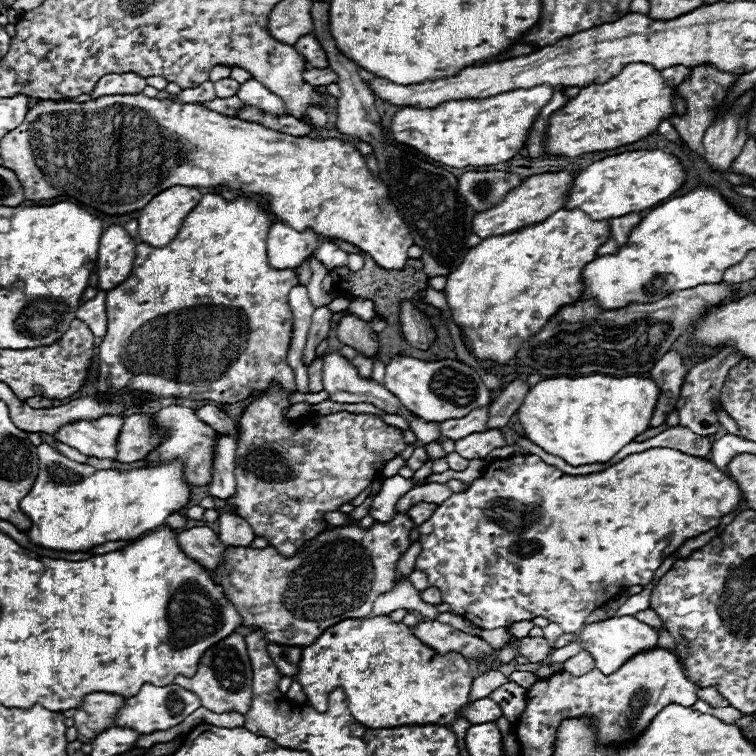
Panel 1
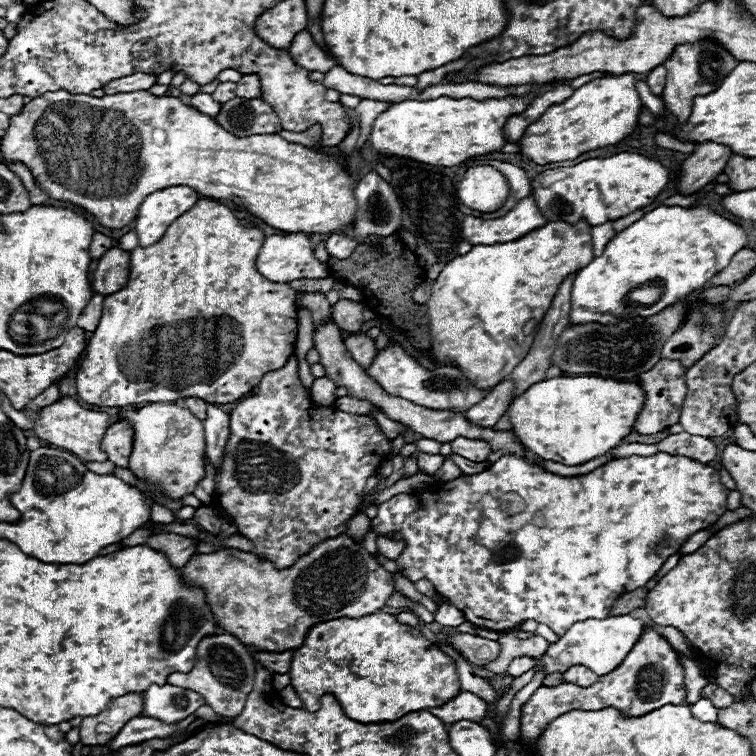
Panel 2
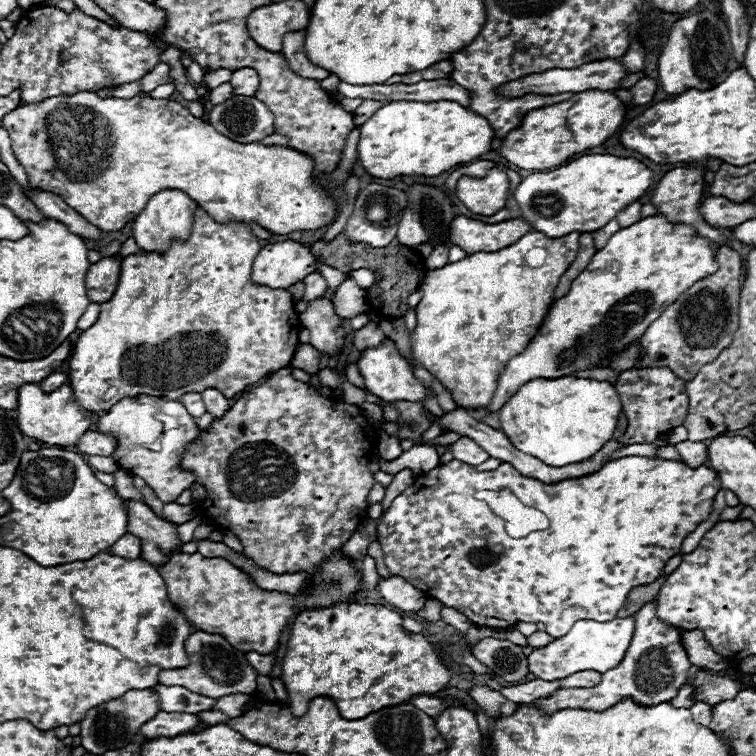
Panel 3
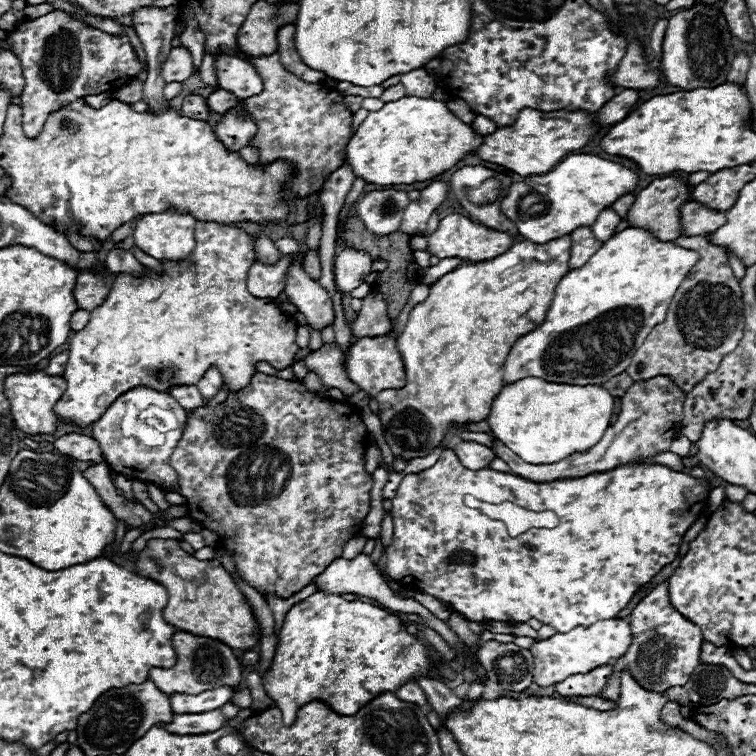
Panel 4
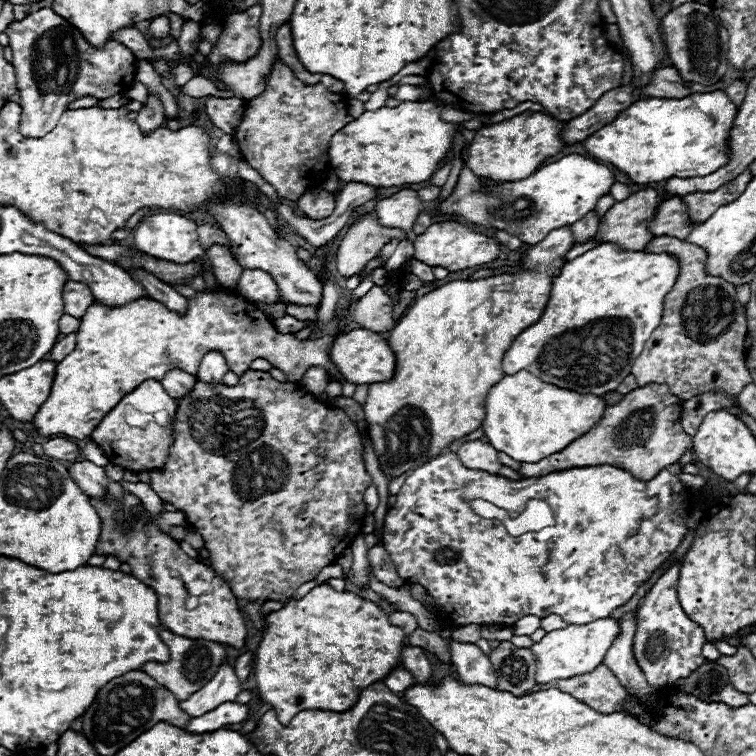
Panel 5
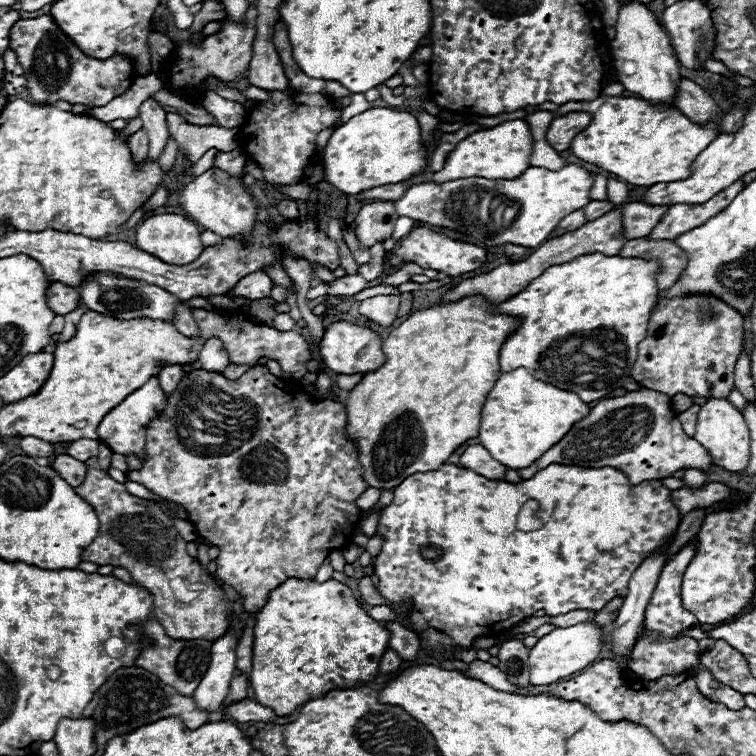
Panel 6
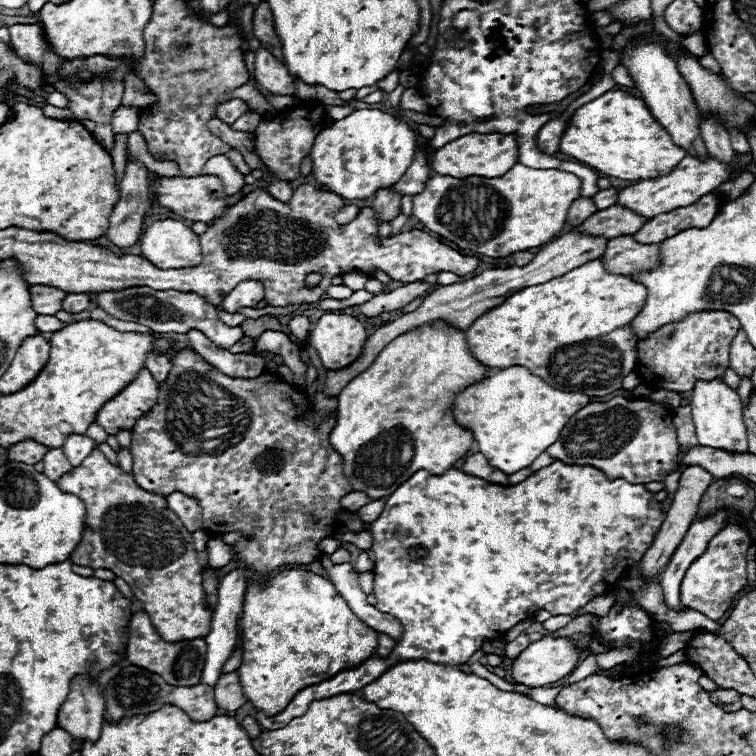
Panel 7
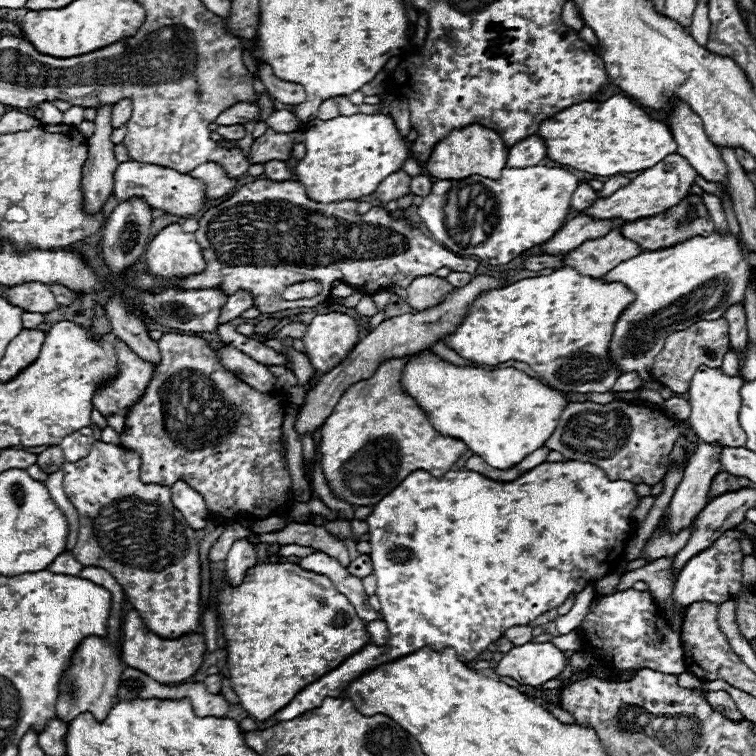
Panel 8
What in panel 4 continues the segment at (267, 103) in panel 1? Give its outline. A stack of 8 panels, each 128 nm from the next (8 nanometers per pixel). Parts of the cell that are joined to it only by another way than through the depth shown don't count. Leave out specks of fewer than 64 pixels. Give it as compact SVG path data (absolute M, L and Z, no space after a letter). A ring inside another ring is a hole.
M218 54L214 60L218 86L230 90L236 98L258 96L264 90L262 78L258 76L254 64L237 56Z

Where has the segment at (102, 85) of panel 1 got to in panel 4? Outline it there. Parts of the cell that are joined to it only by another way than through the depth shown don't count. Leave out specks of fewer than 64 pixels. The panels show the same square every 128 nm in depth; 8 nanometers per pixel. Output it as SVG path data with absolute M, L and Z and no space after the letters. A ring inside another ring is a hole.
M184 46L172 48L170 54L168 54L168 60L162 66L162 78L164 78L164 82L184 82L194 72L196 72L196 68L192 64L190 50L184 48Z

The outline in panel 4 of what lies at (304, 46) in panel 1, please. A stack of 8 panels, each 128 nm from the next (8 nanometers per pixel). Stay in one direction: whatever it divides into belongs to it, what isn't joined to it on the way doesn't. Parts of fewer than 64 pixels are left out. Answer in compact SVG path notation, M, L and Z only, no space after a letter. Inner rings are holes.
M286 24L286 26L282 26L282 28L278 30L278 34L276 34L278 54L280 54L280 60L282 60L284 68L290 70L292 74L296 74L298 78L302 78L304 82L312 82L312 84L322 82L322 80L326 78L326 74L308 68L308 66L300 60L296 48L294 48L294 32L296 32L294 24Z

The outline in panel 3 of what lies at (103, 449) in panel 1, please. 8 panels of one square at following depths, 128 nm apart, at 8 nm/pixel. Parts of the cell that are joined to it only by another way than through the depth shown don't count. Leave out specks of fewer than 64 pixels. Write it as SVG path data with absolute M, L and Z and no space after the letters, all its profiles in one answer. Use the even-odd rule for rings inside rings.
M22 384L18 390L18 426L20 430L36 440L58 444L58 446L74 446L84 432L88 432L90 420L84 416L80 406L74 402L72 390L68 384L62 384L58 390L46 394L38 384ZM86 456L86 462L88 462L94 470L108 472L108 474L114 474L114 472L120 468L112 458L106 458L106 456Z

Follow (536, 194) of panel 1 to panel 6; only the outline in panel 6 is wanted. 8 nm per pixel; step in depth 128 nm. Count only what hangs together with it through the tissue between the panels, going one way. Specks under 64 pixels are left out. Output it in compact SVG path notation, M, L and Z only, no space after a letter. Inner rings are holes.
M414 228L406 238L400 240L400 248L392 250L390 254L386 254L384 264L400 268L402 264L414 262L414 264L418 264L424 270L432 268L432 270L438 270L438 272L446 272L448 276L460 276L460 274L478 270L484 264L484 260L486 260L486 250L480 248L480 246L474 246L474 244L468 244L468 242L460 242L460 240L452 240L452 238L444 236L444 234L432 232L428 228Z

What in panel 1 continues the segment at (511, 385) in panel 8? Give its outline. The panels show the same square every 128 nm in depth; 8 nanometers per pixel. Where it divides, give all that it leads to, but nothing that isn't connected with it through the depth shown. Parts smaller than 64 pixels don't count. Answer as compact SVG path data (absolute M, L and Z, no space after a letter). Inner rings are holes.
M602 374L580 378L560 376L532 386L516 414L524 428L524 438L540 446L546 454L560 456L570 466L584 466L610 460L638 434L648 430L658 394L660 390L650 378L612 378Z

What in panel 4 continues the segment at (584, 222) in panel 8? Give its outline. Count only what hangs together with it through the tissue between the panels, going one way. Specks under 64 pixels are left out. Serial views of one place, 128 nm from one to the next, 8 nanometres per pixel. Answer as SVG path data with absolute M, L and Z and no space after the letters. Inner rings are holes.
M690 200L680 206L680 222L684 236L704 236L720 228L726 222L726 216L724 212L710 210L700 202Z

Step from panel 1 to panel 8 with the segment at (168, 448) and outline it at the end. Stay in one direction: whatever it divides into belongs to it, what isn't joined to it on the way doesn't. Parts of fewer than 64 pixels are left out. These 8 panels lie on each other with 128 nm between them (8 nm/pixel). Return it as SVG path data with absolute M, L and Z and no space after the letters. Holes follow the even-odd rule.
M122 340L114 344L118 358L118 374L110 382L98 386L92 404L104 414L126 414L130 406L144 394L154 366L134 354Z

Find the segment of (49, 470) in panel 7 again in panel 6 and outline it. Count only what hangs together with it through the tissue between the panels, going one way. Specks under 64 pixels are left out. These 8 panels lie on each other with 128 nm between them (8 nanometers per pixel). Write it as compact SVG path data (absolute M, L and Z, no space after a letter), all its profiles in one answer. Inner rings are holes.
M58 454L52 460L52 468L58 470L58 476L66 482L70 482L70 486L78 486L82 484L84 476L86 476L86 466L80 460L74 460L68 454Z

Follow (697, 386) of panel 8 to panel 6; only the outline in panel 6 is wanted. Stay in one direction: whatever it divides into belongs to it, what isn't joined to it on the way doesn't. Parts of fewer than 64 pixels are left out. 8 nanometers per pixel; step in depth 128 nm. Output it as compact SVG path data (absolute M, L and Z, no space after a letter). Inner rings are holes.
M706 398L698 412L698 424L694 438L714 456L714 462L726 470L738 472L748 466L750 460L750 430L744 416L726 398Z

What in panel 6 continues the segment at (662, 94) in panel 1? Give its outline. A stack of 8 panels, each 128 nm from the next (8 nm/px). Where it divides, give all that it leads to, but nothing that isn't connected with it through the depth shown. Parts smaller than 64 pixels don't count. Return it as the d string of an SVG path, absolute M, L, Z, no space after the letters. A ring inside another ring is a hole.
M524 120L504 122L490 130L480 130L456 144L456 148L446 156L444 168L432 174L434 182L448 182L468 176L482 176L488 180L498 178L518 178L530 164L528 158L532 154L532 134Z

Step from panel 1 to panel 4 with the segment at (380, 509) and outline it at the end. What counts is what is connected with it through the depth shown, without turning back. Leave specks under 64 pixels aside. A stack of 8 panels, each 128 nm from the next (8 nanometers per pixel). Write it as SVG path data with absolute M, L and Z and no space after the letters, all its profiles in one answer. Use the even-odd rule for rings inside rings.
M448 448L442 450L438 462L418 474L406 474L404 480L400 482L396 496L392 498L392 518L394 518L394 536L392 536L392 544L386 550L386 570L388 574L398 580L404 586L410 588L418 588L442 602L448 602L448 606L452 608L452 612L462 614L466 620L470 622L508 622L508 624L518 624L518 622L526 622L528 618L538 618L542 624L552 624L556 628L556 632L566 632L572 630L574 626L592 626L598 620L608 620L608 618L616 618L616 614L632 600L634 592L652 580L652 576L656 576L666 564L670 564L680 548L682 536L684 532L694 524L694 520L698 518L698 514L704 510L706 500L710 494L710 484L708 480L696 480L692 476L688 476L686 472L676 472L668 466L662 464L628 464L628 466L620 466L608 472L594 472L588 476L580 476L580 478L562 478L562 480L552 480L552 482L532 482L532 480L524 480L520 476L514 474L504 474L504 472L496 472L490 468L482 468L482 470L468 470L464 468L456 454ZM472 494L484 502L514 502L522 508L528 510L552 510L558 516L558 526L552 530L528 530L522 536L510 538L506 532L506 526L502 526L502 522L498 520L490 520L490 518L480 518L478 510L472 510L468 506L464 506L464 496Z

